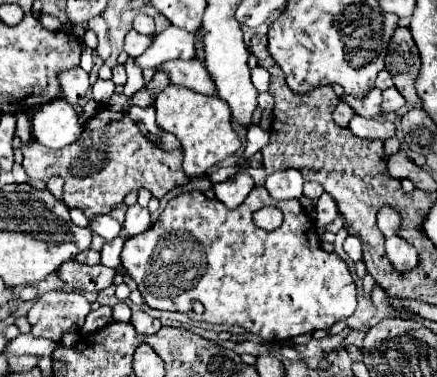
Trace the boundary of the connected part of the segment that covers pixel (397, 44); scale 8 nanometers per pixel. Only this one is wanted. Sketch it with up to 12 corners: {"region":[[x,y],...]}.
{"region":[[396,27],[386,51],[386,71],[414,107],[420,55],[410,29]]}

